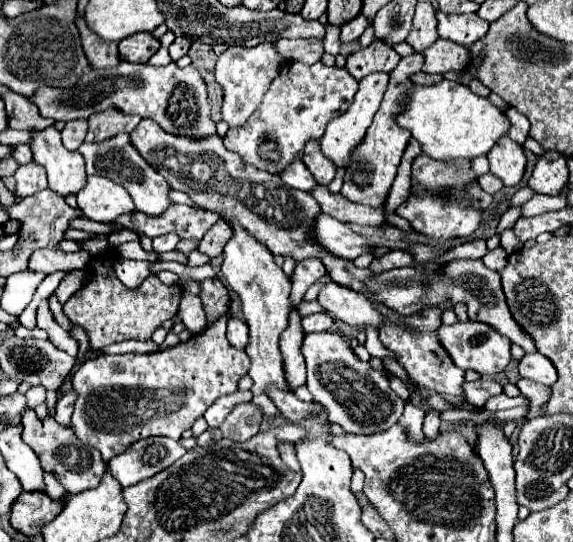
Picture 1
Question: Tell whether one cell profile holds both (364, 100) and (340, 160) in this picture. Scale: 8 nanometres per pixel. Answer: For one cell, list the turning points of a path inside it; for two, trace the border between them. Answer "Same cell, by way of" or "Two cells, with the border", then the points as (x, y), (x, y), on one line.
Same cell, by way of (354, 132)

